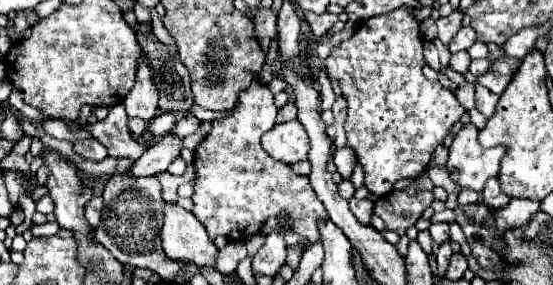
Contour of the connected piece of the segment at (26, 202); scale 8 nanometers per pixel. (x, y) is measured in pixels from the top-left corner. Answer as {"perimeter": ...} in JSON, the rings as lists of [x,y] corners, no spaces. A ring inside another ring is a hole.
{"perimeter":[[[22,196],[20,198],[20,208],[24,212],[24,222],[16,228],[16,232],[18,234],[24,234],[32,226],[32,214],[36,212],[36,204],[34,204],[34,200],[30,196]]]}

